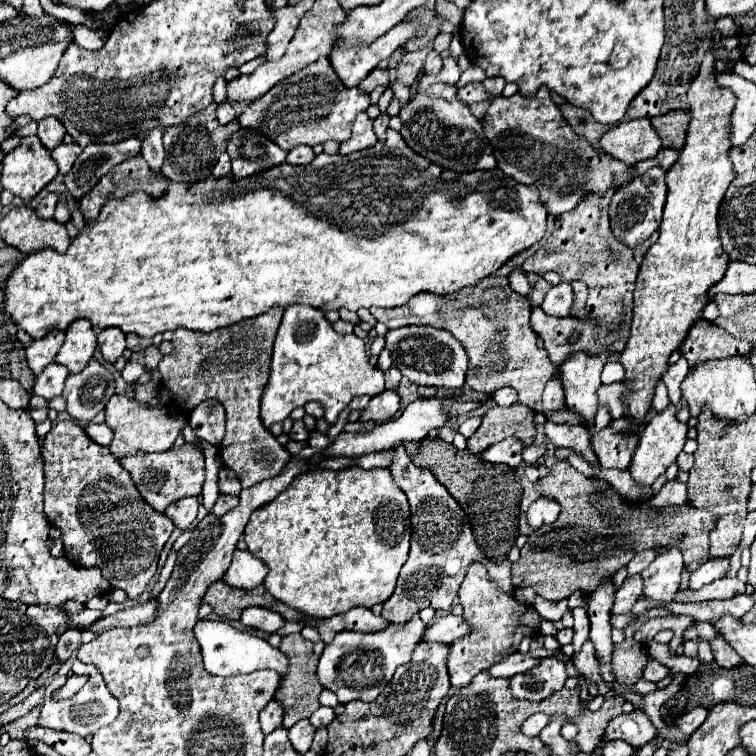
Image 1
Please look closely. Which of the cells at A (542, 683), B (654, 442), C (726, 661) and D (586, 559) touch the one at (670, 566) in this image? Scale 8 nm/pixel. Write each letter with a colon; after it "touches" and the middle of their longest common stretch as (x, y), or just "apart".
A: apart
B: apart
C: apart
D: touches (677, 547)

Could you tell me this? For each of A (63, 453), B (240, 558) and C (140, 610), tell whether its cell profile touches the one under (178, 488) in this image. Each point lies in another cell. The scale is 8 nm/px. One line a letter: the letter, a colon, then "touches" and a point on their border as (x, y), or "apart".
A: touches (136, 488)
B: apart
C: apart

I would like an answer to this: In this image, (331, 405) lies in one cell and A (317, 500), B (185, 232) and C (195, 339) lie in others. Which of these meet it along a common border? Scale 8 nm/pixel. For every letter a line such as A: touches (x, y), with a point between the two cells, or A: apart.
A: apart
B: touches (307, 305)
C: touches (268, 372)

